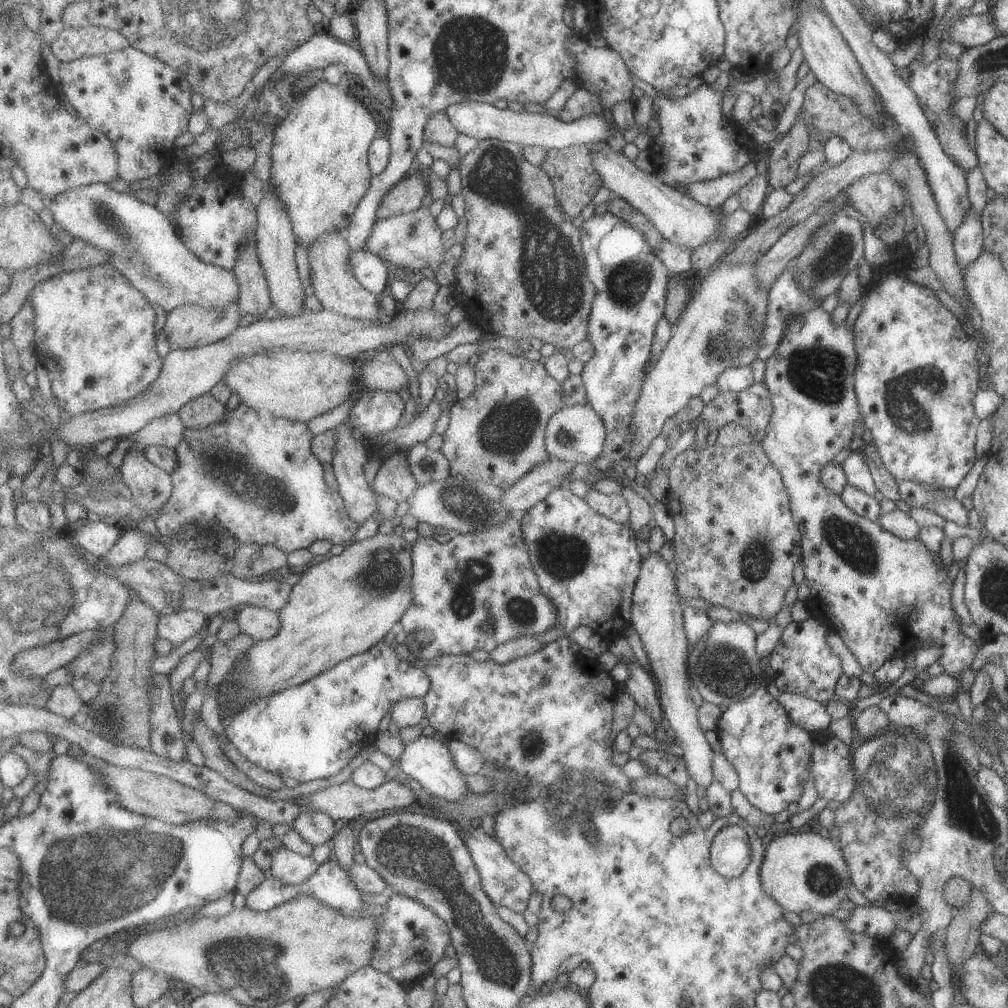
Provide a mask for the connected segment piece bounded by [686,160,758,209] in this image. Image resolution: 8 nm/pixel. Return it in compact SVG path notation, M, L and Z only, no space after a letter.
M758 161L748 162L736 173L723 175L710 181L697 181L688 185L688 196L703 206L717 208L732 195L737 194L750 180L757 175Z

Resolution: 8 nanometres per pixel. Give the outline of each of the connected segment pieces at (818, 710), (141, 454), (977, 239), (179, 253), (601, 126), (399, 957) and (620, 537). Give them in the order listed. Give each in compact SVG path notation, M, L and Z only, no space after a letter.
M780 691L776 701L784 708L794 725L810 734L827 731L832 723L833 719L826 711L826 704L812 698Z
M132 450L122 465L122 476L133 492L133 498L147 509L162 509L172 499L175 492L173 476L165 469L158 467L149 460L148 452Z
M972 208L966 214L962 225L954 232L953 246L957 262L963 270L966 270L984 251L981 218L973 212Z
M95 183L92 185L85 185L84 187L74 188L68 193L64 193L57 197L57 200L51 200L45 198L48 209L54 214L55 221L66 231L70 232L74 238L80 238L89 242L93 242L95 246L109 251L113 255L112 264L116 266L123 274L126 274L127 278L133 284L148 296L148 299L157 305L162 306L168 314L176 311L179 307L184 307L185 305L199 305L208 309L214 309L217 307L225 308L229 303L235 303L241 298L242 286L240 285L239 278L233 271L215 266L214 264L207 264L204 260L201 260L187 245L184 238L181 236L176 224L171 221L171 218L167 216L162 210L159 210L157 206L150 206L150 204L144 204L140 202L133 193L126 194L116 192L112 190L107 183Z
M465 101L454 104L448 109L447 114L451 117L454 125L460 133L464 133L477 139L479 142L489 139L501 139L523 145L537 145L548 150L563 150L569 147L588 146L592 143L606 141L610 135L609 123L602 115L587 115L577 119L574 123L566 123L556 116L534 114L527 111L514 112L514 110L500 110L491 103L476 103Z
M393 891L391 895L391 900L386 904L387 912L377 918L380 949L372 965L404 986L429 985L434 966L446 956L446 948L453 945L450 926L426 904L398 892Z
M569 485L556 490L529 512L525 512L524 526L542 589L558 606L561 615L558 628L564 628L569 636L577 626L584 624L600 635L607 645L627 636L630 630L630 608L633 608L634 584L643 562L634 531L618 521L596 513L584 498L576 496Z

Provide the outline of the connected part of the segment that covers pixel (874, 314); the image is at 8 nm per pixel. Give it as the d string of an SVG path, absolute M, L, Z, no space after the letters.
M896 259L890 266L876 269L874 286L867 286L864 289L864 295L867 296L866 302L856 320L856 324L853 326L854 345L856 346L858 358L854 389L865 429L872 432L872 444L880 454L884 467L895 477L897 482L917 481L927 487L936 489L956 489L970 470L972 470L977 460L975 456L975 443L977 442L977 431L981 420L976 417L973 400L976 392L983 387L982 382L985 381L984 367L979 366L976 360L978 342L974 340L973 336L966 334L958 318L941 304L934 291L907 280L905 274L902 274L902 272L906 272L906 264L908 262L909 260Z

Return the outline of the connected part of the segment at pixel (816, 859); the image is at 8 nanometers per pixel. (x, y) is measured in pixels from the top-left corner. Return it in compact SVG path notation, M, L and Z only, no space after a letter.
M816 832L786 834L783 838L774 838L767 846L765 862L761 864L760 877L764 892L778 902L784 911L795 914L808 911L822 916L832 915L838 908L850 905L848 888L852 880L842 850L840 846L834 844L832 838L823 838Z

